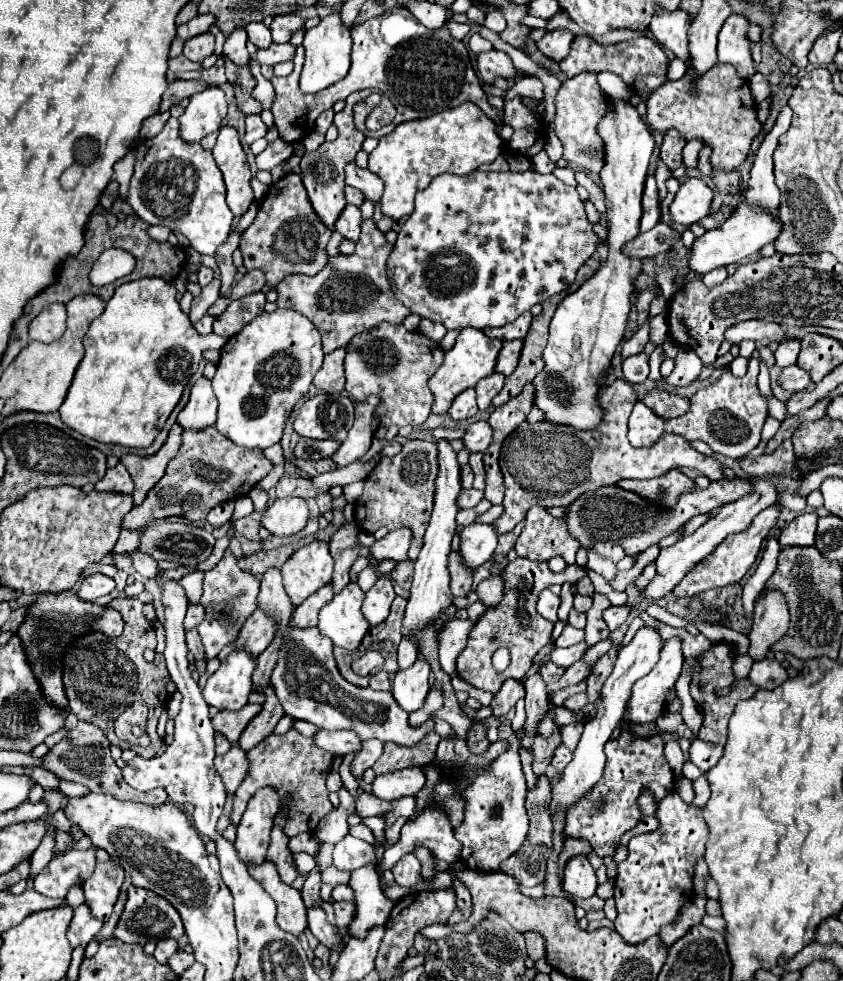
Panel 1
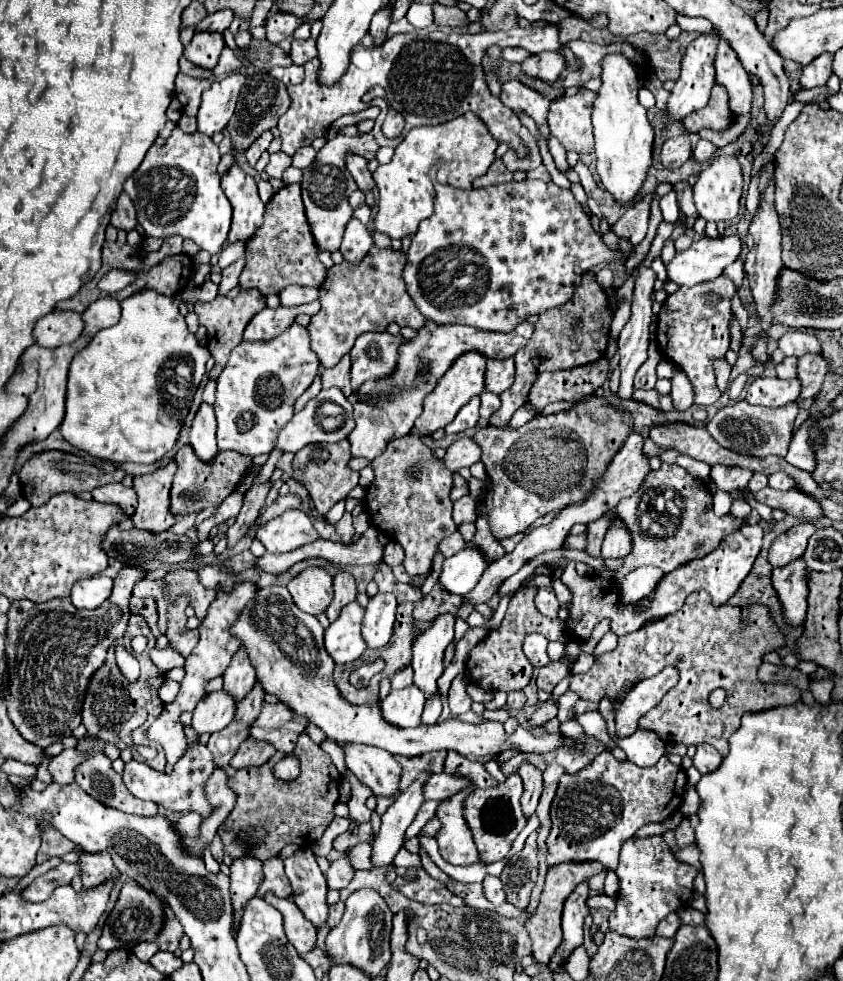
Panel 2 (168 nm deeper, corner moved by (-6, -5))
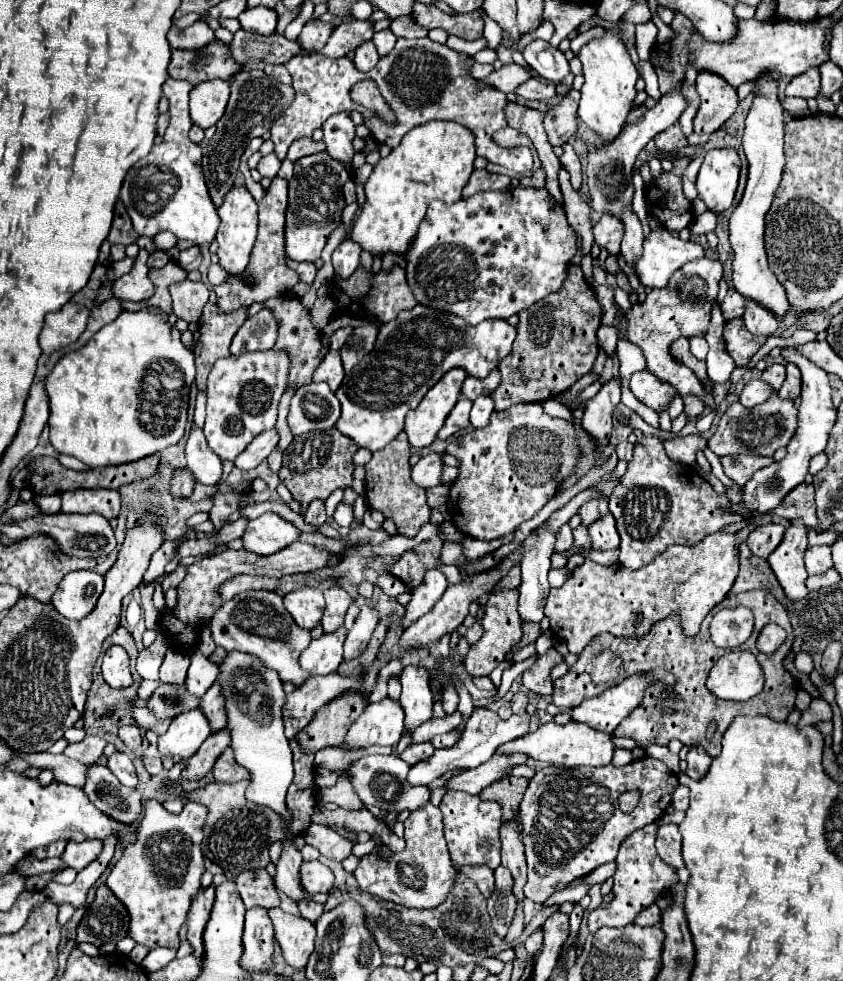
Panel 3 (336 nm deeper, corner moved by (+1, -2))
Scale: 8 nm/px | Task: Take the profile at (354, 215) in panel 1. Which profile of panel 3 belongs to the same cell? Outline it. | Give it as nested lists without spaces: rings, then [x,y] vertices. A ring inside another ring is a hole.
[[[343,240],[339,244],[339,248],[333,252],[333,268],[337,278],[345,280],[357,270],[359,254],[361,254],[361,246],[355,244],[353,240]]]

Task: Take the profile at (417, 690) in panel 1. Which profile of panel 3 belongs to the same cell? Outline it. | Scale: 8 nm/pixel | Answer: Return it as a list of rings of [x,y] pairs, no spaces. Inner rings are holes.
[[[381,700],[377,704],[369,704],[363,714],[353,722],[349,734],[345,736],[345,750],[361,750],[373,744],[393,746],[399,742],[403,734],[403,712],[399,702]]]

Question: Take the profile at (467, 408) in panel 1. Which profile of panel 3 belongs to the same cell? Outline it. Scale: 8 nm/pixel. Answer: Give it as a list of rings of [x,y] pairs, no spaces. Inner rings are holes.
[[[461,396],[459,402],[455,404],[455,408],[449,412],[449,416],[447,416],[443,428],[439,430],[437,438],[439,440],[447,440],[449,436],[457,434],[459,430],[469,428],[469,410],[471,410],[471,400],[467,400],[467,398]]]

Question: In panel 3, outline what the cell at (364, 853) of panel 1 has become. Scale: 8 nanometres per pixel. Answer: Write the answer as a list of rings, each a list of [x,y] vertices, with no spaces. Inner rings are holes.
[[[309,860],[301,864],[301,886],[309,896],[319,892],[329,892],[333,886],[333,872],[319,860]]]

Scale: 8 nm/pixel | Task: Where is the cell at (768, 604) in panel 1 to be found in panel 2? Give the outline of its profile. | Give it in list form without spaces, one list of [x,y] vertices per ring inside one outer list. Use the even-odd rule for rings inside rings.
[[[802,559],[792,561],[790,565],[778,567],[772,571],[772,587],[782,603],[784,621],[792,627],[798,627],[804,623],[806,617],[806,575],[808,567]]]

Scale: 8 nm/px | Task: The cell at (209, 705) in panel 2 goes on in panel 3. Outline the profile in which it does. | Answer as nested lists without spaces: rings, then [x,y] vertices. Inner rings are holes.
[[[201,710],[185,712],[169,724],[169,730],[165,734],[159,736],[159,754],[171,758],[189,758],[199,750],[209,734],[209,722]]]

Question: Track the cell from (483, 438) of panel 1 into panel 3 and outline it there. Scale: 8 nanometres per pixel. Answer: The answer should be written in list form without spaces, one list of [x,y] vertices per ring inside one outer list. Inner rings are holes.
[[[427,454],[421,456],[421,460],[411,468],[411,478],[417,486],[421,488],[431,488],[431,486],[439,486],[441,484],[441,458],[439,454]]]

